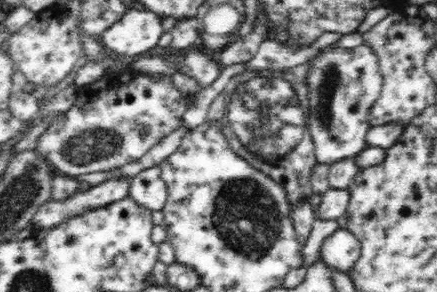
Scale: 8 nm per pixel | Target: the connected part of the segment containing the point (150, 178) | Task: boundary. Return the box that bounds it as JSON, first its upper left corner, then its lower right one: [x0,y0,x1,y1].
[129,166,166,211]

